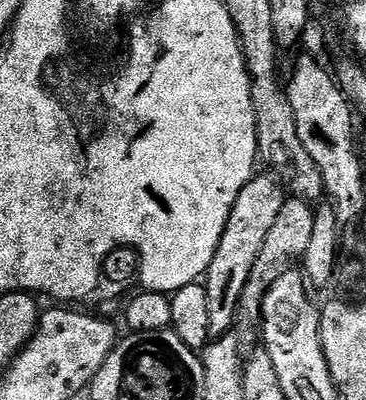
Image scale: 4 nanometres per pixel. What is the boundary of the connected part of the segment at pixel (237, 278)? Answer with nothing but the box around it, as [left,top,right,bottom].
[203,175,287,338]

